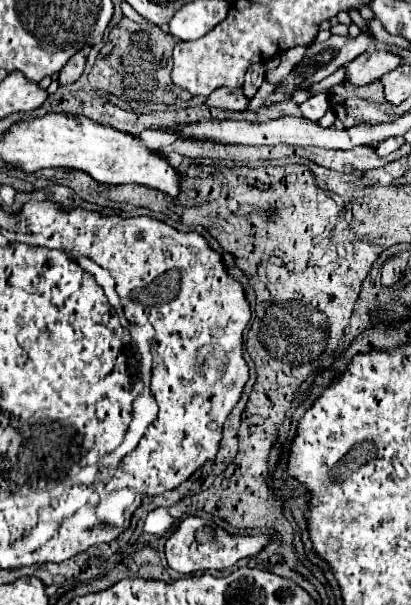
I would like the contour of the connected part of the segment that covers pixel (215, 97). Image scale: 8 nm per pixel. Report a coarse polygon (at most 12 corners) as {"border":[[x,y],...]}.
{"border":[[216,89],[208,107],[242,111],[248,105],[242,89]]}

